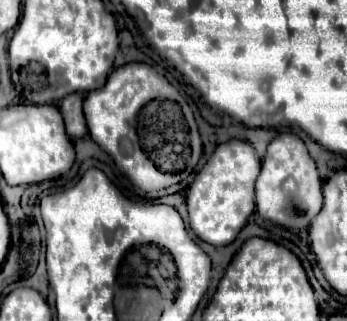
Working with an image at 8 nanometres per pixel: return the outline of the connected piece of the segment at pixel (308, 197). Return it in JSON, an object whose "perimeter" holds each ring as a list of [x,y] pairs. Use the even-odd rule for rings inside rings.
{"perimeter":[[[294,134],[276,136],[266,150],[262,170],[256,180],[256,212],[284,228],[308,228],[322,210],[322,180],[316,162],[310,158],[304,142]]]}

